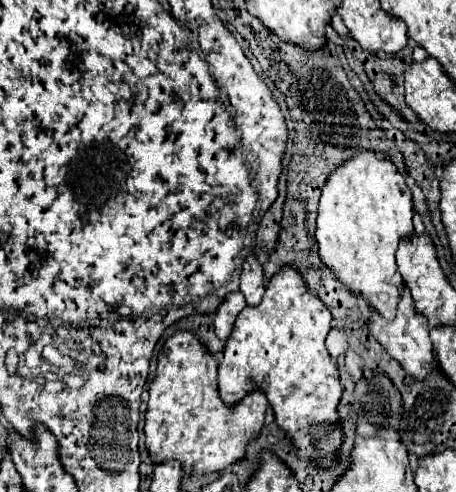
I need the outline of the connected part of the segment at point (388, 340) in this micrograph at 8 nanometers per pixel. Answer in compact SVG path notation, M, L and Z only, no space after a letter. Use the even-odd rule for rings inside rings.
M402 289L402 297L398 303L398 313L394 323L392 321L384 321L374 309L370 309L372 313L372 321L370 321L370 333L382 343L382 347L388 351L388 355L392 359L396 359L402 369L414 377L416 381L424 381L424 377L428 377L432 365L434 365L434 355L432 355L432 341L428 335L428 321L424 315L414 311L414 301L408 293L408 289Z

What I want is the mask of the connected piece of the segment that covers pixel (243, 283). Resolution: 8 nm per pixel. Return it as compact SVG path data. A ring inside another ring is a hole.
M250 253L244 259L242 277L240 277L240 291L244 293L248 305L258 305L262 301L262 295L264 295L264 275L262 275L262 267L256 261L254 253Z

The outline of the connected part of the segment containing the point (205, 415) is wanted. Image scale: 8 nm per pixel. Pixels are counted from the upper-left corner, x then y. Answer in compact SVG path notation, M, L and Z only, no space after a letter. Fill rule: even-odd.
M178 331L164 343L144 419L146 449L154 463L176 459L186 475L204 475L224 471L228 465L246 457L248 443L264 427L268 401L264 393L250 393L240 405L228 407L218 395L216 369L216 359L196 335Z

